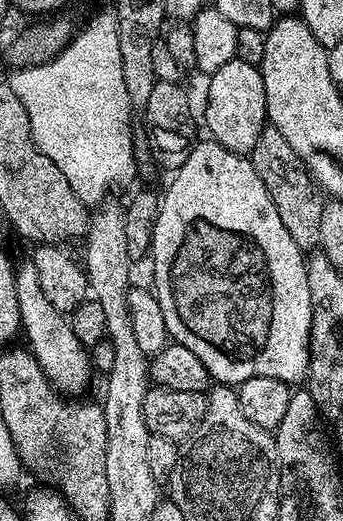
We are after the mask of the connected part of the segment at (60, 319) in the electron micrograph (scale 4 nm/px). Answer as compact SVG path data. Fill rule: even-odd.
M31 261L19 262L16 267L16 293L20 301L20 317L25 342L29 350L33 351L40 369L45 373L47 381L57 391L67 397L78 397L82 390L90 383L92 366L87 348L77 339L71 327L71 320L65 314L52 307L51 302L40 289L40 282L36 277L36 266Z

